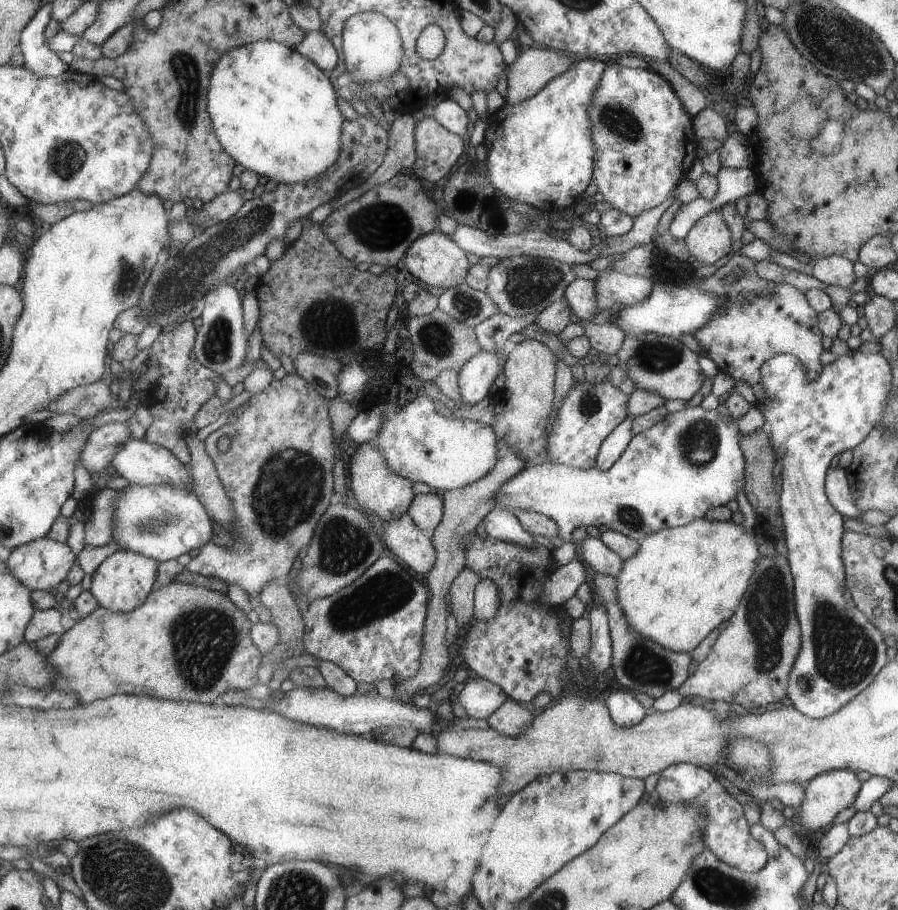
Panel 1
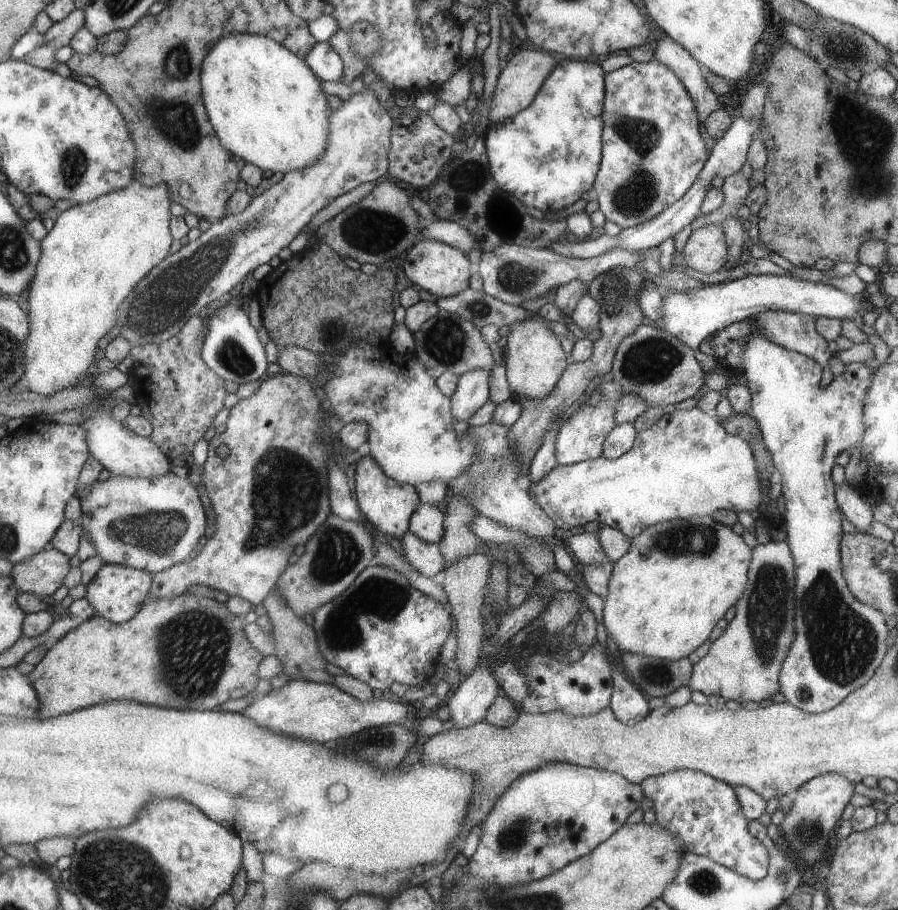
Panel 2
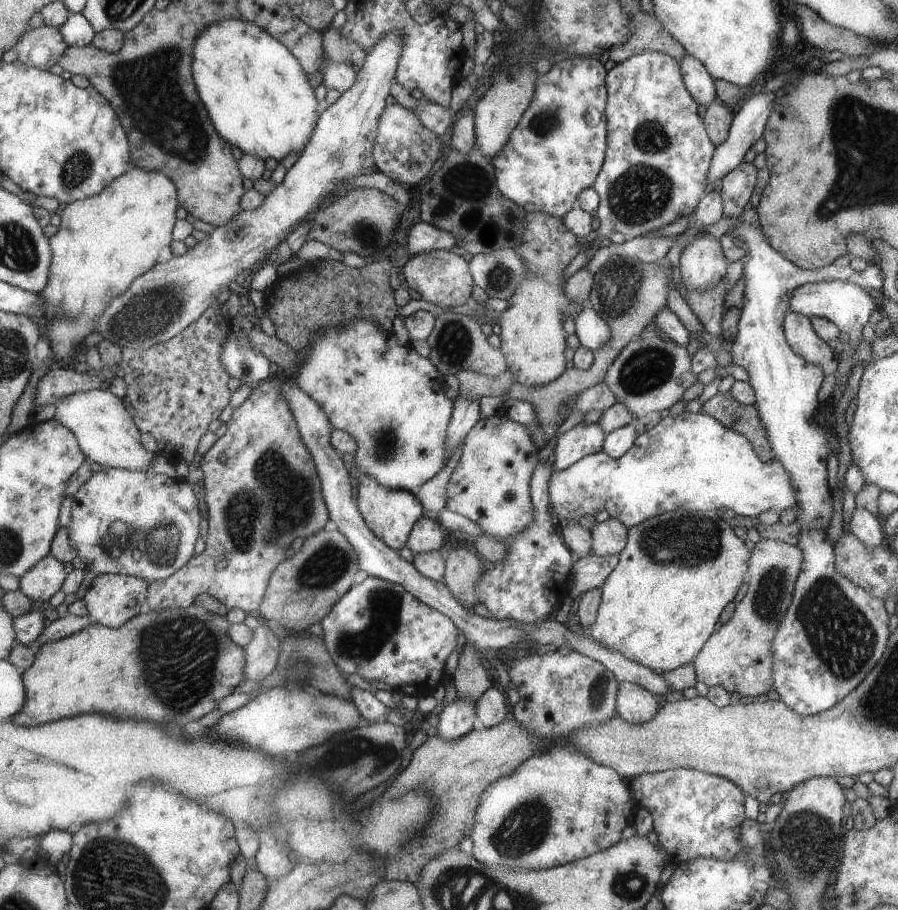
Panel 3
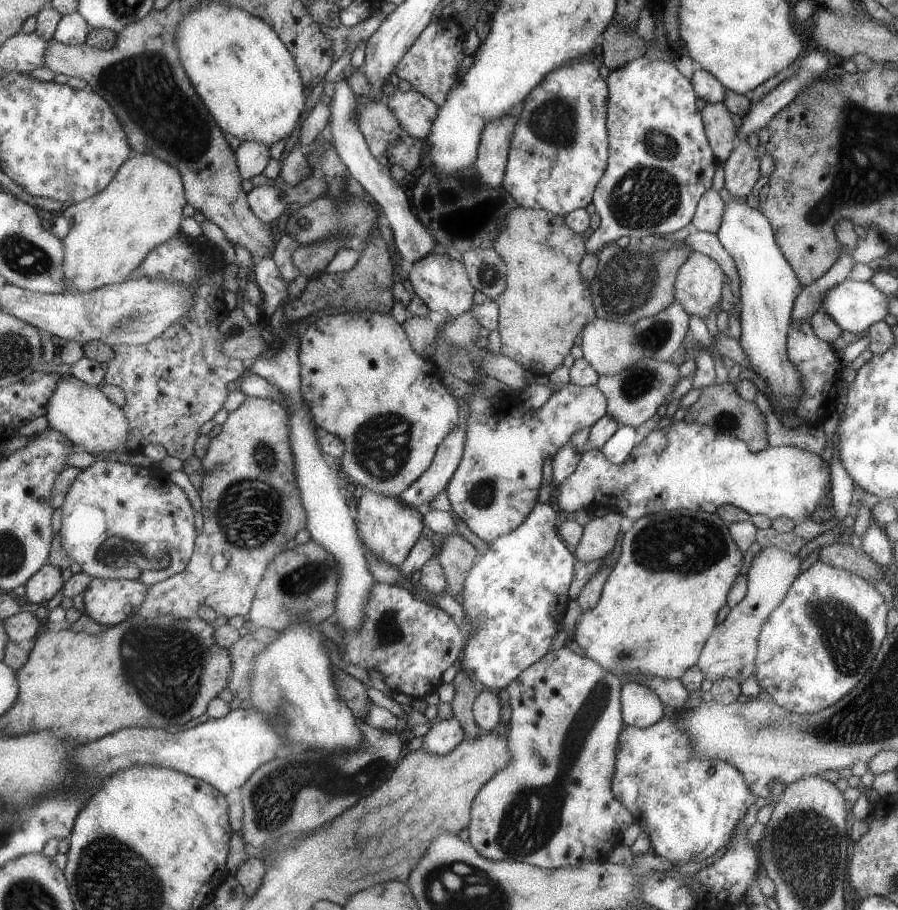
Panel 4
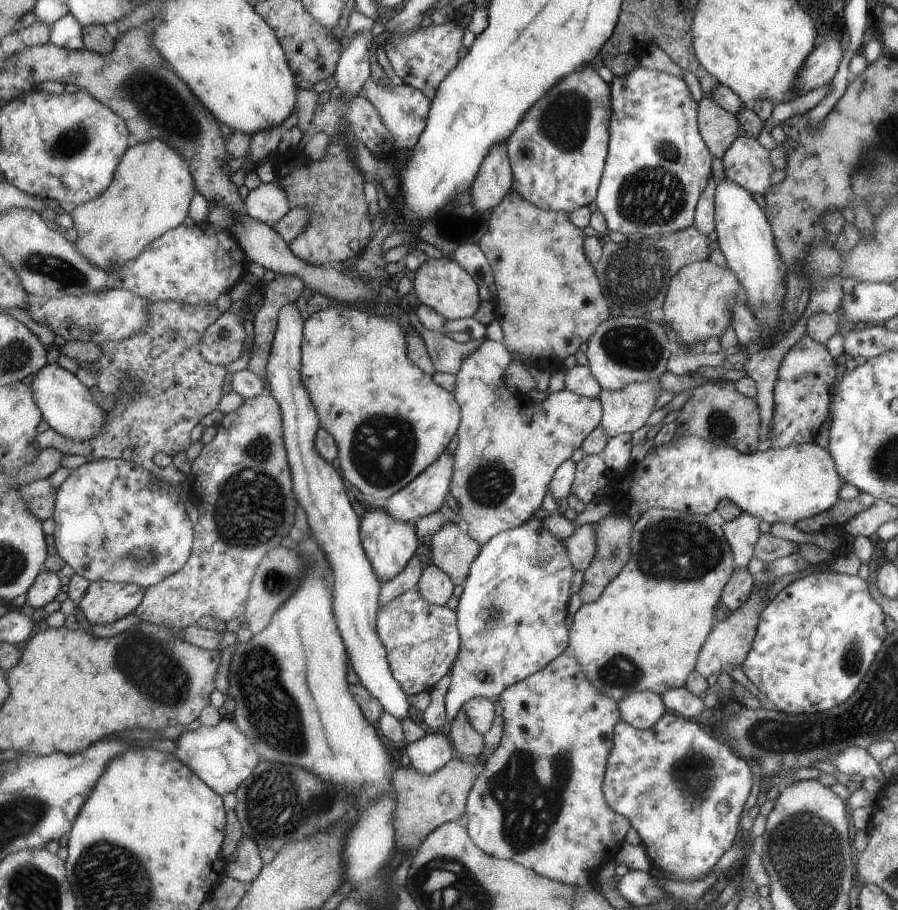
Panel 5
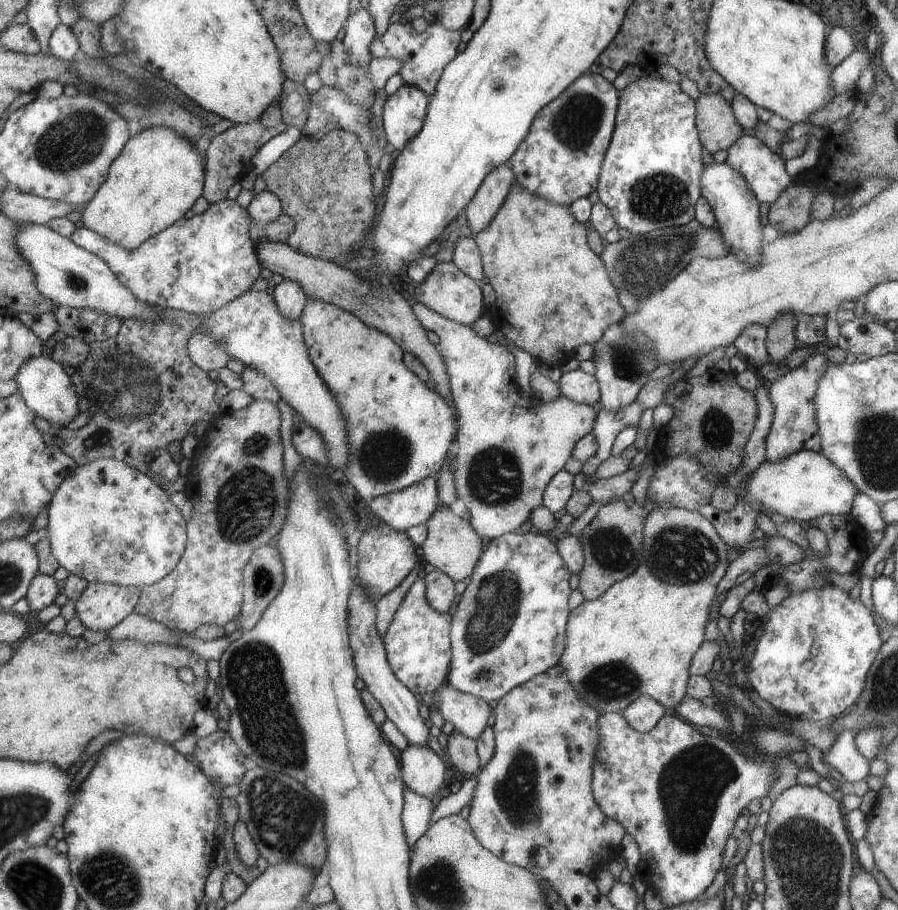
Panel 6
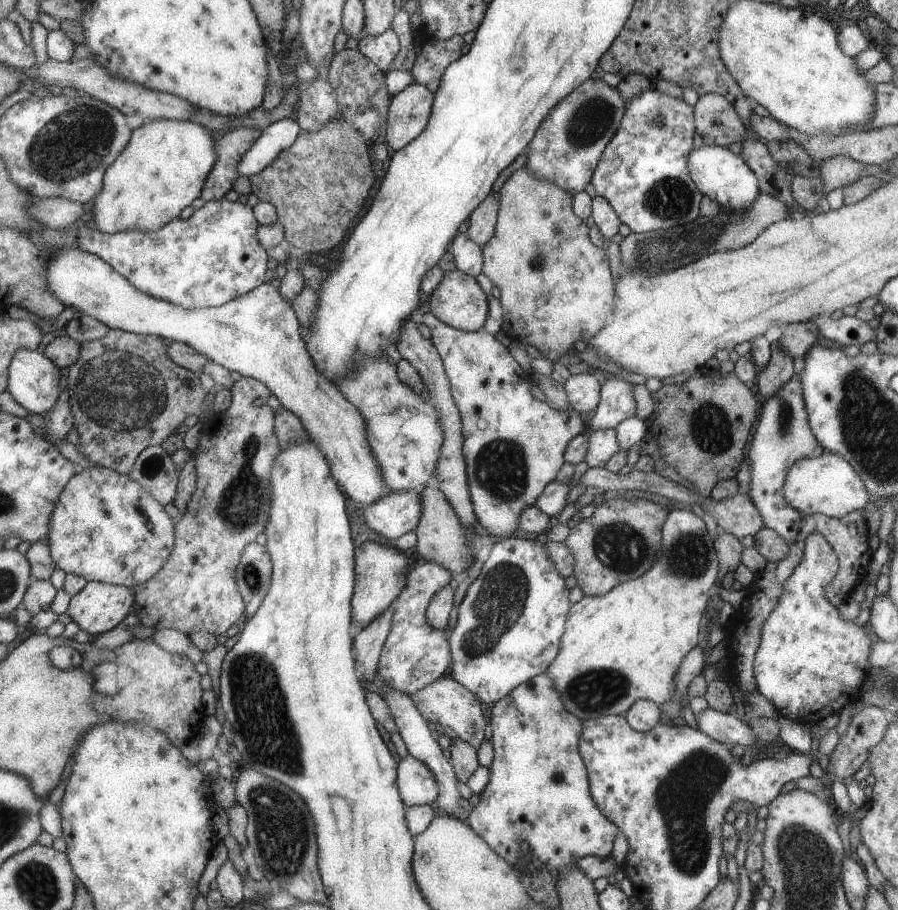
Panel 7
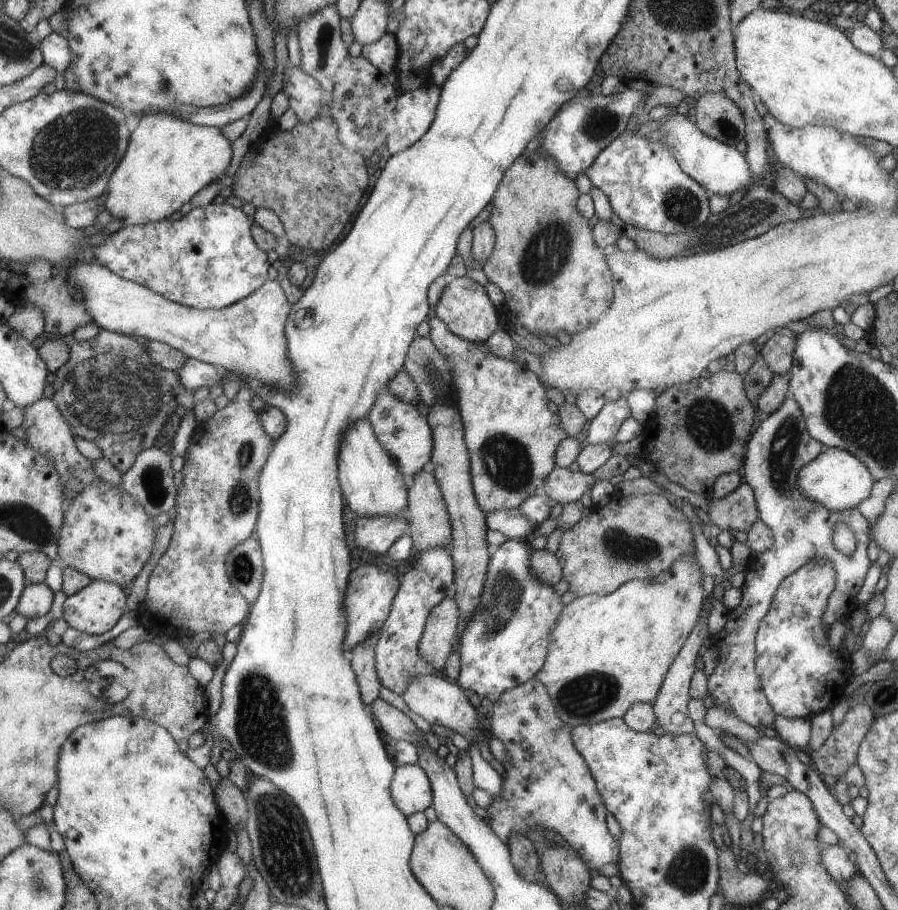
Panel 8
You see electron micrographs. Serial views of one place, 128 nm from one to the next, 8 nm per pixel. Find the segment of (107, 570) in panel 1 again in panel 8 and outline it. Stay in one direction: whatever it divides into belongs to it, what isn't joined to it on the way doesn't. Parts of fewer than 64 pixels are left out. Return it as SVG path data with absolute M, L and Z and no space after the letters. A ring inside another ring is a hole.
M94 579L89 586L67 597L63 617L70 626L91 635L109 632L123 614L125 594L121 585Z

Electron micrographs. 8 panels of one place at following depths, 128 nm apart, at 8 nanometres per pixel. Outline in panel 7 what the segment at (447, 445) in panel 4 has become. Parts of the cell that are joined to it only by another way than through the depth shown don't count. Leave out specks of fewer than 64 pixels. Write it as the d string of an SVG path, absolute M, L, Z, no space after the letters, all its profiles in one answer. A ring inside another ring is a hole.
M419 489L392 492L369 504L363 511L367 528L388 541L413 531L421 518L419 494L421 494Z

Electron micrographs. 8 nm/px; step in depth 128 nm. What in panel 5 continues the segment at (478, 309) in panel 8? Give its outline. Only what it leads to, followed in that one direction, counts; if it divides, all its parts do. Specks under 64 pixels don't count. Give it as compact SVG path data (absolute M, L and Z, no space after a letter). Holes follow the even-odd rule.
M441 256L437 259L428 258L423 261L410 277L413 283L414 295L421 304L427 305L435 312L441 313L446 320L457 320L457 318L465 318L473 316L473 312L477 310L479 297L477 296L476 281L461 268L457 261Z

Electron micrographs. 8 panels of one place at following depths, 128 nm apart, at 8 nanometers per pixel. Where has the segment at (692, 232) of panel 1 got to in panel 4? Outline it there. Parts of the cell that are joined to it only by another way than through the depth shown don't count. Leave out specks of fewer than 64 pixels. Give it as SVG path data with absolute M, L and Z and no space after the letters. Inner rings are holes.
M692 251L687 260L676 270L673 282L673 298L677 300L688 316L704 319L715 303L723 301L723 269L712 257Z

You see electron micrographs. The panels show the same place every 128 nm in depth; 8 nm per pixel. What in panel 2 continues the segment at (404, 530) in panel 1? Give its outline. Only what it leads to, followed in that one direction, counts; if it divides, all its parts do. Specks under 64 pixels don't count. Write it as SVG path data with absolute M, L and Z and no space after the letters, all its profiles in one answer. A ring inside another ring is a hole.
M408 530L400 538L403 558L424 577L432 577L441 571L443 557L438 543L427 543L413 536Z

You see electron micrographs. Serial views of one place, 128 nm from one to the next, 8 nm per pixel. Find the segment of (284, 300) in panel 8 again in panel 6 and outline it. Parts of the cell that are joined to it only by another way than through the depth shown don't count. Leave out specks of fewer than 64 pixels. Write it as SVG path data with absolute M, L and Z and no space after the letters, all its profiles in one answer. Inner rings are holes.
M21 223L15 244L21 256L31 264L35 272L35 284L39 292L58 305L71 308L91 308L95 312L117 316L121 321L127 318L153 320L159 314L159 307L143 304L124 284L120 276L99 255L77 246L69 237L60 236L45 224ZM249 289L231 300L215 312L206 313L201 316L201 324L197 324L196 332L203 332L211 338L215 338L219 344L223 344L225 354L229 359L241 360L244 366L252 367L269 382L273 384L279 398L293 408L296 417L305 421L317 434L319 434L325 450L327 450L327 465L330 470L345 470L349 463L349 433L344 412L341 412L340 404L337 404L336 397L331 389L321 380L320 373L317 372L316 365L308 353L308 345L304 343L303 325L297 320L285 320L277 308L276 301L270 293L270 289L254 291Z

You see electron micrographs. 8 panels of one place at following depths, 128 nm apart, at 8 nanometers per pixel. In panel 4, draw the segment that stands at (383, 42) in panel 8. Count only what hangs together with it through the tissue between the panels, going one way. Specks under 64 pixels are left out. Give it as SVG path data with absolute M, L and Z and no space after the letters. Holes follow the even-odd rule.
M440 18L437 22L429 23L420 32L416 42L405 52L400 63L397 64L394 73L401 80L409 82L410 88L415 92L429 97L429 100L432 100L440 109L448 99L452 84L455 84L459 78L457 72L459 72L459 62L463 58L461 44L463 44L463 30L455 22Z

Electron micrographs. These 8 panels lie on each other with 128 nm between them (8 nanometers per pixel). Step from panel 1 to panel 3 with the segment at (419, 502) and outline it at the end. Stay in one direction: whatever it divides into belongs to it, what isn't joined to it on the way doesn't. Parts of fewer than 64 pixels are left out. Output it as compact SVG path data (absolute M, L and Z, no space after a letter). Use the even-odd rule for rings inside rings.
M424 514L409 532L406 546L412 554L440 550L443 535L442 527L439 526L435 516Z

